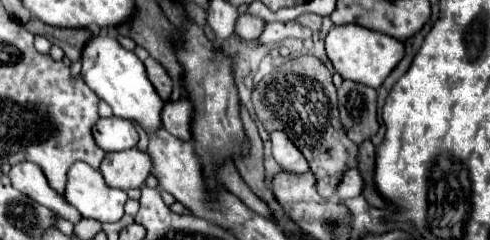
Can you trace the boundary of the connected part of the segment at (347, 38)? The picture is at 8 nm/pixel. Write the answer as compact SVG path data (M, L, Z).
M339 25L333 27L325 37L325 51L331 59L335 71L349 81L379 89L389 73L399 65L405 55L405 47L401 41L393 37L385 37L383 33L373 33L369 29L361 29L359 25Z

